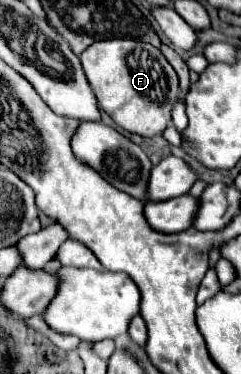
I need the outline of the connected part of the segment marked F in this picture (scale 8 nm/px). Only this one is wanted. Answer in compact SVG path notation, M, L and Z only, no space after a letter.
M131 38L101 40L81 54L81 64L99 106L115 124L147 138L161 134L171 124L171 108L179 96L179 80L159 48Z

